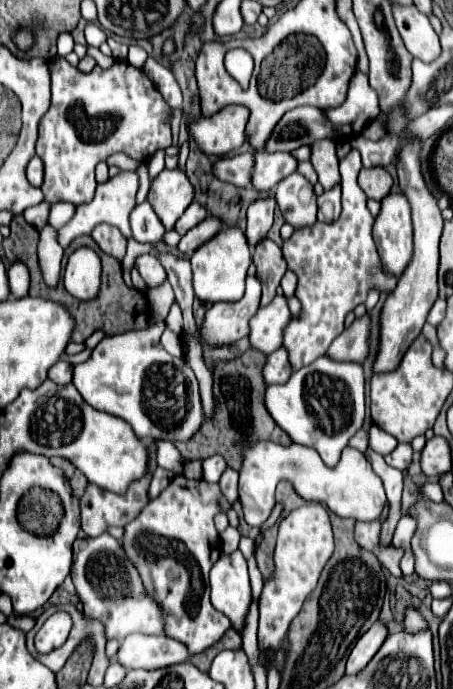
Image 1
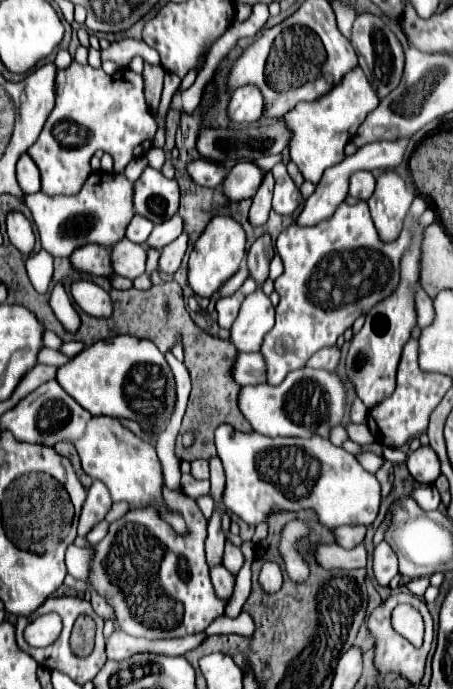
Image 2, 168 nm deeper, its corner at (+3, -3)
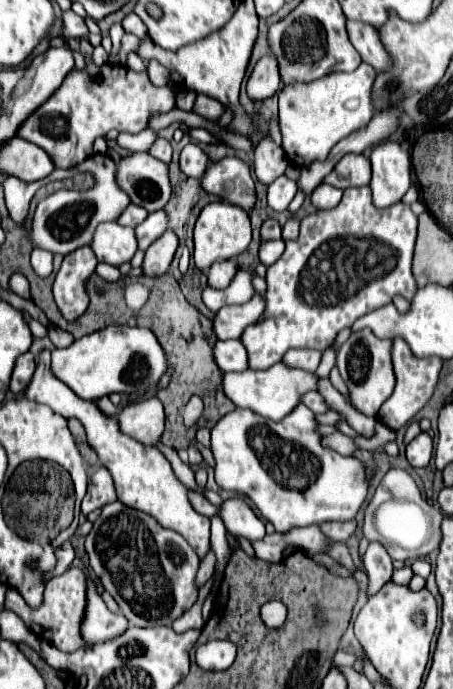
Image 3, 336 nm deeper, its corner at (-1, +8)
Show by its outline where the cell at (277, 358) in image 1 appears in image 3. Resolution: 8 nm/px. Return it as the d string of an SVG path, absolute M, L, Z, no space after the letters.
M237 339L217 341L213 345L213 359L217 361L217 367L223 373L227 373L227 371L243 371L247 367L245 347Z

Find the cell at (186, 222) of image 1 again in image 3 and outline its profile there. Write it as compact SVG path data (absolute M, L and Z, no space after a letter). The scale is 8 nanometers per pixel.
M157 211L157 213L149 213L149 217L135 227L135 235L137 235L137 249L145 251L157 237L161 237L167 231L167 221L165 221L165 213Z

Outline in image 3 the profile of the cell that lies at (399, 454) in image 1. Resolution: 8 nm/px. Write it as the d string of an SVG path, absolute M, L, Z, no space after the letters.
M331 433L331 435L323 435L321 437L321 445L327 449L337 451L339 455L351 455L353 451L357 451L355 443L351 437L343 435L343 433Z

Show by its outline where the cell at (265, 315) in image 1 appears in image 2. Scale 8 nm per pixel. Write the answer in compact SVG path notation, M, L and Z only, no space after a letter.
M257 288L241 306L241 312L231 328L231 342L239 352L259 352L265 332L275 324L275 308L269 296Z

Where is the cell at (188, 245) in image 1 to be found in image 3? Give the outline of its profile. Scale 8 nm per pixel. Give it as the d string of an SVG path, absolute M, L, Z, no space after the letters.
M165 231L157 241L153 241L153 245L145 251L145 259L143 259L143 275L147 277L161 277L165 275L165 271L169 269L175 249L179 245L179 239L173 231Z

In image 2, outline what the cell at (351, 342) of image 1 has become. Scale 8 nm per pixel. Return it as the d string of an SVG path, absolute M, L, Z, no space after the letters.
M331 346L331 348L323 348L323 350L315 352L315 354L309 358L309 364L307 364L307 366L335 372L339 360L341 360L341 350L339 350L337 346Z

